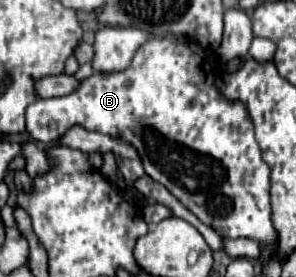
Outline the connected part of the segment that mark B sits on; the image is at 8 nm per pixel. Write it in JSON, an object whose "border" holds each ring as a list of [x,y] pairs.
{"border":[[[164,34],[164,36],[150,36],[150,40],[146,40],[146,44],[142,44],[142,48],[138,48],[138,52],[134,54],[134,60],[130,62],[130,68],[126,68],[126,72],[110,72],[110,76],[102,76],[100,72],[94,72],[90,78],[80,80],[76,90],[66,94],[66,96],[56,96],[56,98],[48,98],[48,100],[34,100],[34,104],[30,104],[26,108],[26,132],[34,138],[40,140],[44,144],[52,144],[58,140],[60,134],[64,134],[70,126],[84,126],[86,130],[94,130],[94,132],[102,132],[108,134],[112,138],[120,138],[126,140],[126,144],[134,146],[142,158],[144,170],[146,174],[164,184],[194,216],[198,216],[206,226],[212,226],[220,236],[224,238],[250,238],[256,242],[274,242],[276,240],[276,230],[272,226],[272,218],[270,218],[270,200],[268,200],[268,192],[270,192],[270,168],[264,164],[264,160],[260,158],[260,148],[254,140],[254,126],[250,120],[250,114],[246,112],[246,104],[242,104],[240,100],[226,100],[222,96],[222,92],[214,86],[216,78],[218,78],[218,70],[216,66],[212,66],[206,60],[206,50],[194,42],[194,40],[186,40],[178,34]]]}

